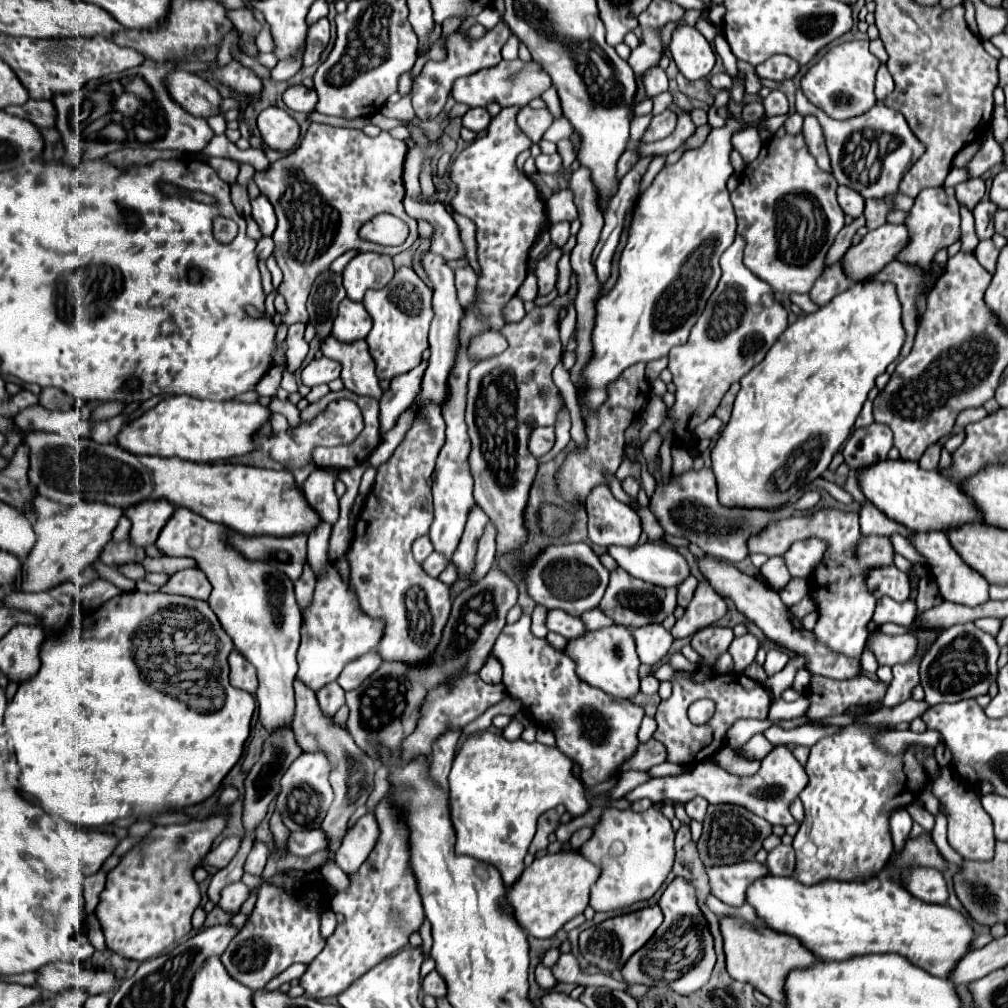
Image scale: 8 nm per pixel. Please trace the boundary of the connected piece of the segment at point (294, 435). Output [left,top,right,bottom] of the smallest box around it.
[260,399,364,467]

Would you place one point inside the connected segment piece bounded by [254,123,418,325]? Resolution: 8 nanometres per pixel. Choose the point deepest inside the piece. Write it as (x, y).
(338, 178)

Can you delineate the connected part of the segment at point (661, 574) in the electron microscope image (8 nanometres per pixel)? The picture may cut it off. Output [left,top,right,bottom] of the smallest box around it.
[608,541,690,587]

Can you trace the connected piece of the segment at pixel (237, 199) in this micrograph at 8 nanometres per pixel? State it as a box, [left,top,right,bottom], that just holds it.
[232,183,250,219]

